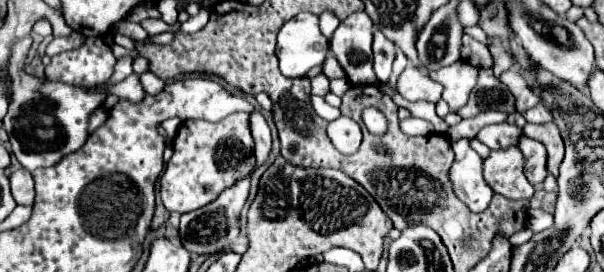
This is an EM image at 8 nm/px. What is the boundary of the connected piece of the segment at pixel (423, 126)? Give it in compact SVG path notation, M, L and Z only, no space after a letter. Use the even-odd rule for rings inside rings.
M401 119L401 131L405 135L429 135L431 133L431 123L425 119Z

